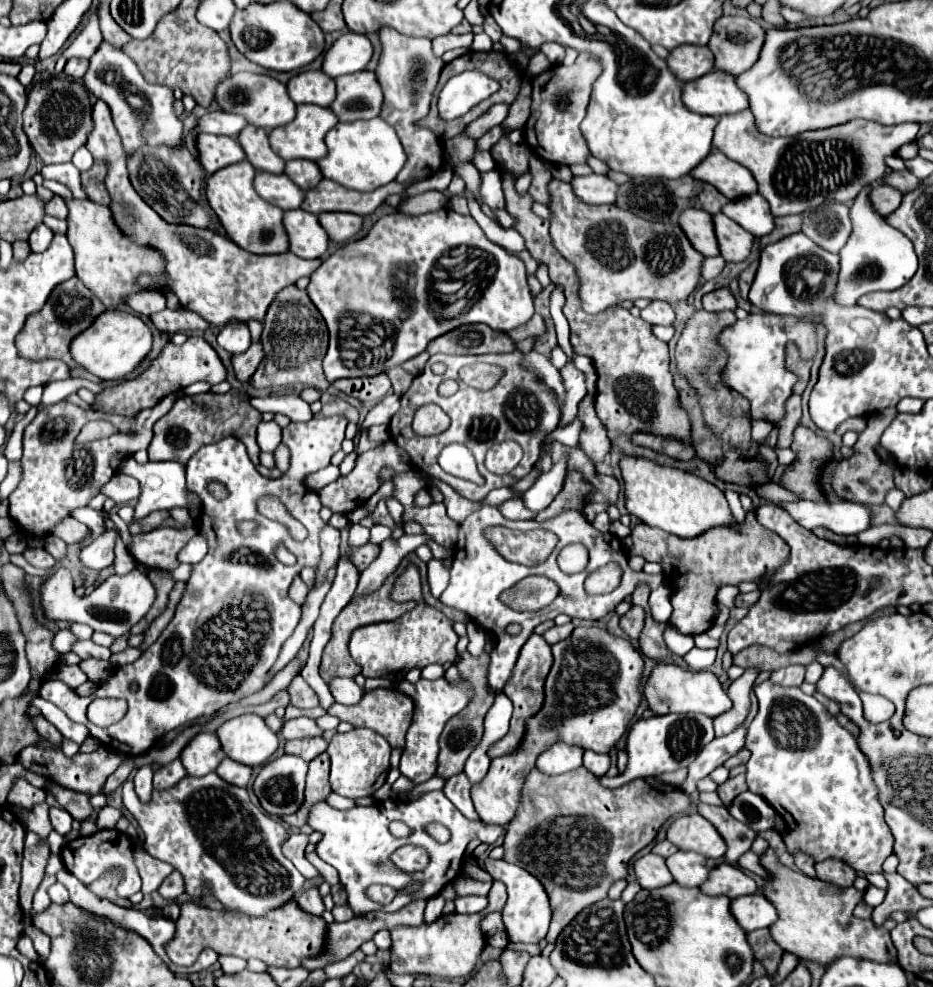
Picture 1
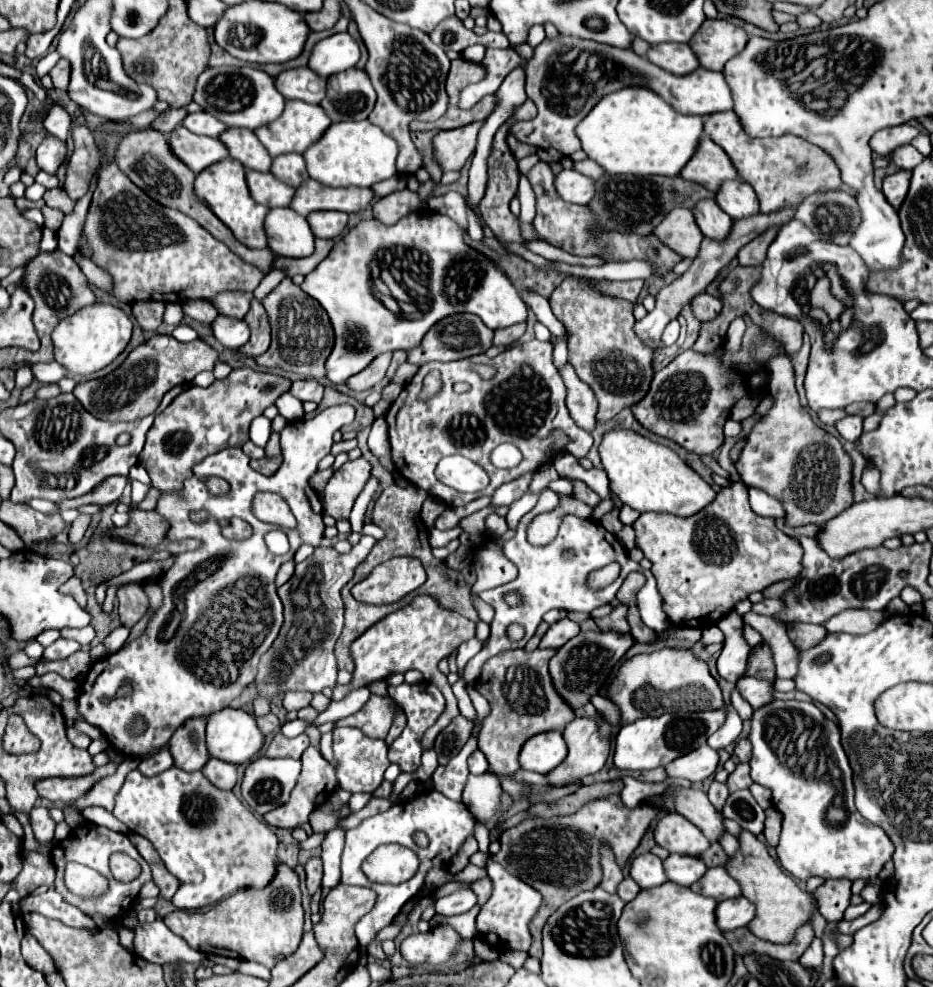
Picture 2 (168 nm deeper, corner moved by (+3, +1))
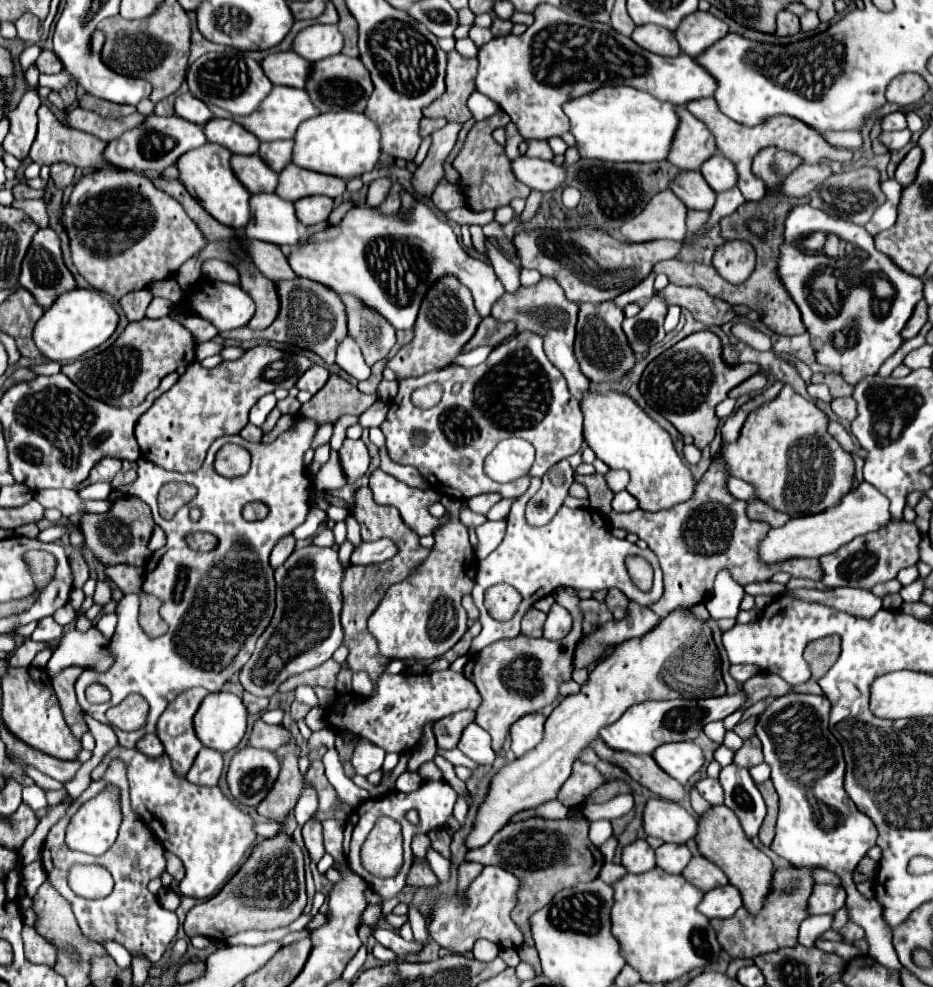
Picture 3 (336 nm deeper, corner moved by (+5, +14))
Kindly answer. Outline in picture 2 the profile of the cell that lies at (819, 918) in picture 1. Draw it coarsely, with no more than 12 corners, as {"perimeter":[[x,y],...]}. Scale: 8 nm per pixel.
{"perimeter":[[743,830],[725,868],[757,906],[749,930],[791,944],[813,894]]}

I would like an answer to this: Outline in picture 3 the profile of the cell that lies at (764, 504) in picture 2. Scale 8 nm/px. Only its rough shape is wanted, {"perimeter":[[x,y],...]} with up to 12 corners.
{"perimeter":[[737,477],[725,481],[735,499],[755,499],[753,487]]}

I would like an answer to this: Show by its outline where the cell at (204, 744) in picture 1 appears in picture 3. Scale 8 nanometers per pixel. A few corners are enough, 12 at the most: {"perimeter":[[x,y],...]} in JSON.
{"perimeter":[[209,691],[181,693],[157,721],[157,737],[179,777],[203,747],[193,715]]}

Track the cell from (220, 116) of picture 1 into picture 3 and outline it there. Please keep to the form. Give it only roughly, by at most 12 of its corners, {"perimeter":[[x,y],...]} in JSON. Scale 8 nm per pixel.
{"perimeter":[[191,93],[175,99],[175,115],[185,121],[207,123],[209,107]]}

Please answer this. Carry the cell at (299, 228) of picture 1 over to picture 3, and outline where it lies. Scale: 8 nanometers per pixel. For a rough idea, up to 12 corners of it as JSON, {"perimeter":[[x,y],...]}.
{"perimeter":[[275,193],[251,195],[249,239],[279,247],[299,243],[291,201]]}

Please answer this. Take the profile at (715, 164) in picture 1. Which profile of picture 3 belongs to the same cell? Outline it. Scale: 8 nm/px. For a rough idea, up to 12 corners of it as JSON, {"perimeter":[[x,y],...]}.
{"perimeter":[[683,105],[667,161],[699,169],[715,139]]}

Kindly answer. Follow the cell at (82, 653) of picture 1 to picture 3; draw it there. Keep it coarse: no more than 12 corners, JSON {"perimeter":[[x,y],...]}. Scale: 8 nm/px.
{"perimeter":[[43,617],[33,631],[33,641],[51,643],[63,635],[53,617]]}

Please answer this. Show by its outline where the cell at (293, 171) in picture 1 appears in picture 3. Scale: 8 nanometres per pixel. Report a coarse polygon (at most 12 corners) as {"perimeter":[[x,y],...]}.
{"perimeter":[[293,141],[261,143],[259,157],[277,173],[291,163]]}

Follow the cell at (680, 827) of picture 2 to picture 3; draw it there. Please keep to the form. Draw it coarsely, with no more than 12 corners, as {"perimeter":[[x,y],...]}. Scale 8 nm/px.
{"perimeter":[[649,797],[643,829],[665,843],[695,837],[697,819],[673,801]]}

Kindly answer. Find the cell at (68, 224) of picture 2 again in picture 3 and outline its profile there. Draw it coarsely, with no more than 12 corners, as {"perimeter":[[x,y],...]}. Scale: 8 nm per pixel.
{"perimeter":[[149,115],[111,141],[119,169],[161,173],[207,143],[201,125]]}

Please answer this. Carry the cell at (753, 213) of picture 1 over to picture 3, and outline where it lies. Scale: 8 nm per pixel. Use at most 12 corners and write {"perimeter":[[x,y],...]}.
{"perimeter":[[715,153],[701,175],[715,193],[737,185],[733,163]]}

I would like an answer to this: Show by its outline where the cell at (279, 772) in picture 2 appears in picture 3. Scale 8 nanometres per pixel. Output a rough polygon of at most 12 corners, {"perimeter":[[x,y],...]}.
{"perimeter":[[237,751],[227,769],[231,797],[257,807],[279,769],[273,751]]}

